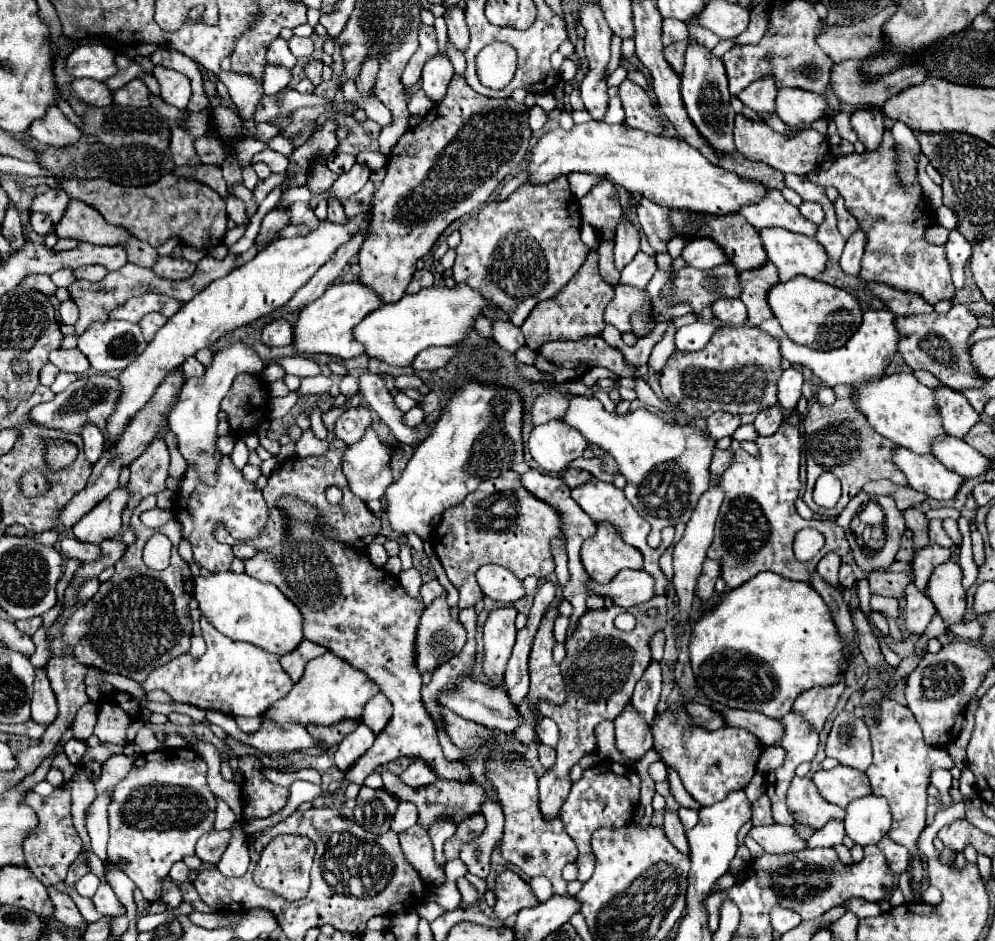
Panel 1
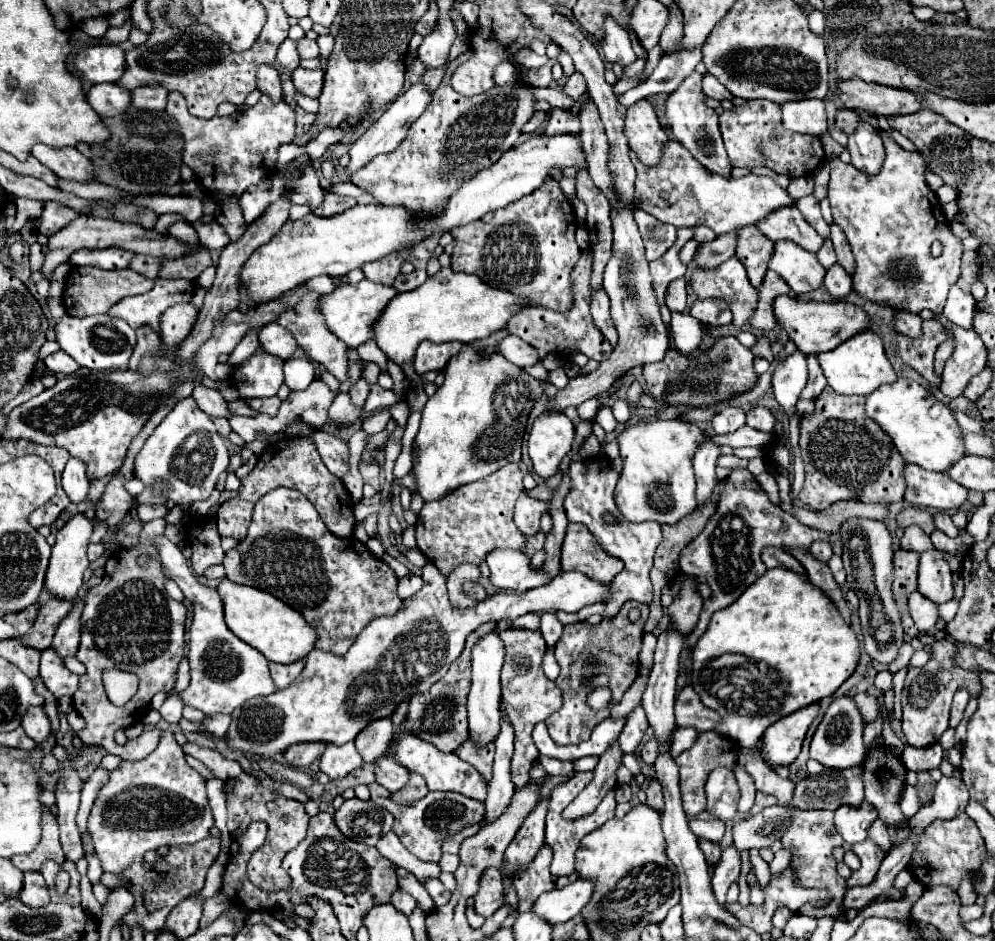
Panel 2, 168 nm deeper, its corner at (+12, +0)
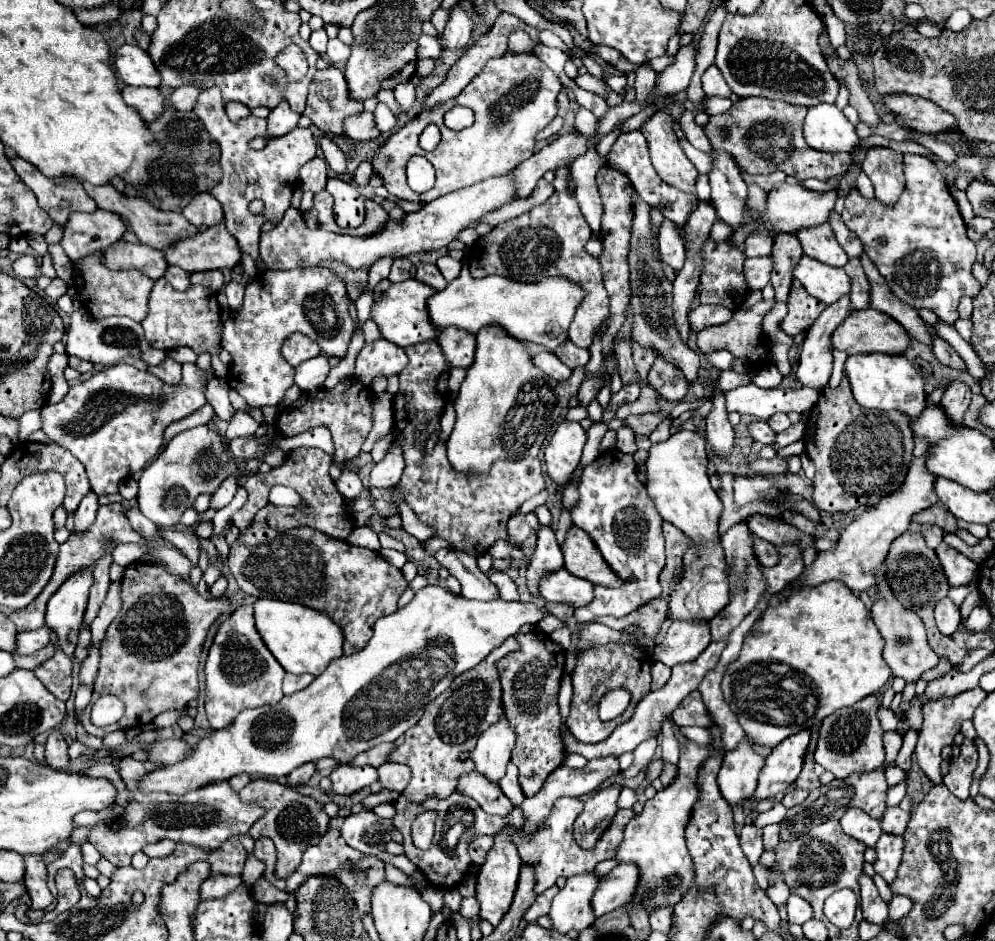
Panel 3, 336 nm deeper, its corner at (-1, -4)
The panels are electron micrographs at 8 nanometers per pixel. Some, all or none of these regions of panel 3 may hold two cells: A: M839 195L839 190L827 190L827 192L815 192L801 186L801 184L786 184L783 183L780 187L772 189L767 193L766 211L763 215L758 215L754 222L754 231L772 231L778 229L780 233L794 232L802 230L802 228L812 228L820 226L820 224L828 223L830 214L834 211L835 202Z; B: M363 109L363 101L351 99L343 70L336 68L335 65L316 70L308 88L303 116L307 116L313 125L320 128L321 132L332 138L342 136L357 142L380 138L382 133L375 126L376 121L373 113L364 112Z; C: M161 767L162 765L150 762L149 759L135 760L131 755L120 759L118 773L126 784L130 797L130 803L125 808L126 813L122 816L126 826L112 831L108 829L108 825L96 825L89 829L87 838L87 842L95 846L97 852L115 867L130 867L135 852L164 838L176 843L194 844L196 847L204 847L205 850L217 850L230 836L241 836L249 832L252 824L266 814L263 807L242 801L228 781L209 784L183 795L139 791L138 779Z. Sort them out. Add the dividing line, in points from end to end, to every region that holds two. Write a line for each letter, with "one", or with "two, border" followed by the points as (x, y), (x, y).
A: one
B: two, border (364, 113), (347, 117), (343, 121), (343, 131), (346, 136)
C: one

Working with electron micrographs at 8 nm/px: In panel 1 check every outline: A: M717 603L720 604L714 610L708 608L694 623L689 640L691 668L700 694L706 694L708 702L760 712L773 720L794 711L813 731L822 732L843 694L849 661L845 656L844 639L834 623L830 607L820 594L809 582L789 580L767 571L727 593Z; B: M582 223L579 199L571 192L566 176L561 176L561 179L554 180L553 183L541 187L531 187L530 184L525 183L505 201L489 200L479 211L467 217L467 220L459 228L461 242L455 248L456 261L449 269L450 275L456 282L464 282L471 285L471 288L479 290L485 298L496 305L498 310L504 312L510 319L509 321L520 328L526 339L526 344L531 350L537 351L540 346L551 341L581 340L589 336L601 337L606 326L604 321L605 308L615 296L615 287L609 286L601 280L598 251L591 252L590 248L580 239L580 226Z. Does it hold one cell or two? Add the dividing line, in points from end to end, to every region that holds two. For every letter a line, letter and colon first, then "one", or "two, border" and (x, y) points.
A: two, border (843, 675), (836, 683), (830, 686), (811, 687), (800, 694), (791, 704), (791, 710)
B: two, border (590, 251), (572, 279), (555, 295), (539, 302), (529, 312), (520, 326)

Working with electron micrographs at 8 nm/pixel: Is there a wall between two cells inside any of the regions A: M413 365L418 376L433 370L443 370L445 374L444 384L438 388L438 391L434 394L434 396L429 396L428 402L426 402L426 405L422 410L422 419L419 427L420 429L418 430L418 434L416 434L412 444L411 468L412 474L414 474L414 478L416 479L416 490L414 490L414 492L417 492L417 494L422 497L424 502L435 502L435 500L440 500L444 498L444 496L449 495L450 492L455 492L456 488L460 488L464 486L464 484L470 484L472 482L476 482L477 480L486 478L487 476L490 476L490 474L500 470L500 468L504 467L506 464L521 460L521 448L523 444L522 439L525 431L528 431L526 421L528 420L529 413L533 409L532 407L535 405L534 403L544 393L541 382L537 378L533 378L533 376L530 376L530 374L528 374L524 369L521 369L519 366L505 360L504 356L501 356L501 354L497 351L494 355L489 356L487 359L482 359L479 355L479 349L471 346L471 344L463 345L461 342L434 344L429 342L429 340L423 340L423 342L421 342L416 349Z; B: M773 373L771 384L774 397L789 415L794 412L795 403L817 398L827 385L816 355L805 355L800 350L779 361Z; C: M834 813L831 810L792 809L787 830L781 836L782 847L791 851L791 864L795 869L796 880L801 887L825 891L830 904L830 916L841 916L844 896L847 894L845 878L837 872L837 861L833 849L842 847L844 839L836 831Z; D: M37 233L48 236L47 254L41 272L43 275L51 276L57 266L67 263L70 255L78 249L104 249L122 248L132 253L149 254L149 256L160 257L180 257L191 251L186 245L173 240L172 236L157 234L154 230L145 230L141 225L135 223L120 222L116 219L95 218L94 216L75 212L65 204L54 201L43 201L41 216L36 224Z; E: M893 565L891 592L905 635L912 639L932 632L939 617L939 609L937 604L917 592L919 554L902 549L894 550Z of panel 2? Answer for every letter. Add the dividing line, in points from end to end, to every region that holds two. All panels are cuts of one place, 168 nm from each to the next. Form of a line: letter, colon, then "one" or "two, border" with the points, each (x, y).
A: two, border (462, 344), (459, 352), (443, 369)
B: two, border (807, 355), (807, 380), (798, 396), (799, 399)
C: one
D: two, border (78, 215), (63, 227), (49, 237)
E: two, border (916, 591), (914, 590), (906, 598), (906, 604), (911, 620), (920, 633)

